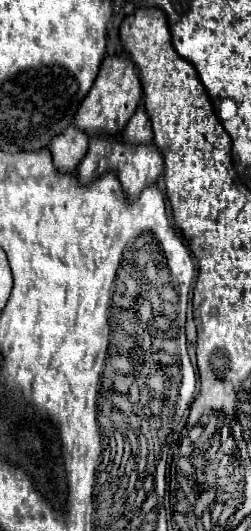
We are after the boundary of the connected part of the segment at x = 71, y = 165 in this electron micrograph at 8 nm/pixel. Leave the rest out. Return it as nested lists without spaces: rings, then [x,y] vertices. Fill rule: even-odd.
[[[68,126],[50,144],[54,162],[62,172],[74,172],[78,168],[78,164],[82,162],[86,148],[88,148],[88,134],[74,126]]]

